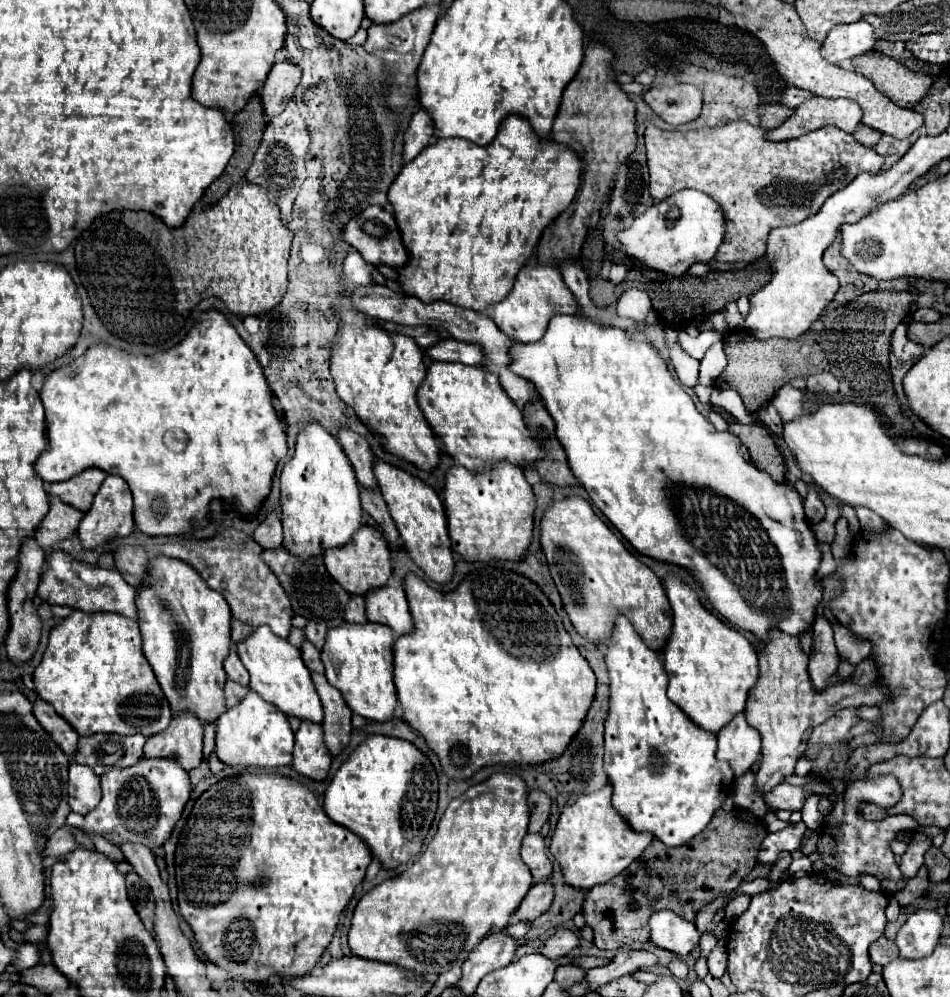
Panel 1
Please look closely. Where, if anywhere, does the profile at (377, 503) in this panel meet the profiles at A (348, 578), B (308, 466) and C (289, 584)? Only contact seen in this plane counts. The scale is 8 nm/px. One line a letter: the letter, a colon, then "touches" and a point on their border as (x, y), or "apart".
A: touches (383, 534)
B: touches (360, 500)
C: apart

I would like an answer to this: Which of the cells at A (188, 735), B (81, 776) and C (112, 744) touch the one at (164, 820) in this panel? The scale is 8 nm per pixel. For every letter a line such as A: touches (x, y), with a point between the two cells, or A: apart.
A: touches (168, 757)
B: touches (100, 797)
C: touches (122, 768)

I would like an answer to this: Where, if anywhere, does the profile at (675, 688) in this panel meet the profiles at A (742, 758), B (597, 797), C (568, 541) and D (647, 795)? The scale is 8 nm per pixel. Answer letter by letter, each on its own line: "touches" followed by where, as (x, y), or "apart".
A: touches (729, 720)
B: apart
C: touches (671, 615)
D: touches (676, 703)

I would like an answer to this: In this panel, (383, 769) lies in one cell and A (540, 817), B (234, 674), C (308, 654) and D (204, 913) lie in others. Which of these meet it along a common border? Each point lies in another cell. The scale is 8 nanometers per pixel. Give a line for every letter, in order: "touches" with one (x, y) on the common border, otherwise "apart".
A: apart
B: apart
C: apart
D: touches (346, 827)

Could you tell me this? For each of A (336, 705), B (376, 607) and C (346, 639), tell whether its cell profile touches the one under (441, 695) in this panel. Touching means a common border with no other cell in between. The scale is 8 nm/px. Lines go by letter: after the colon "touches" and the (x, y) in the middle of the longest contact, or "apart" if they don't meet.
A: apart
B: touches (409, 612)
C: touches (393, 670)

